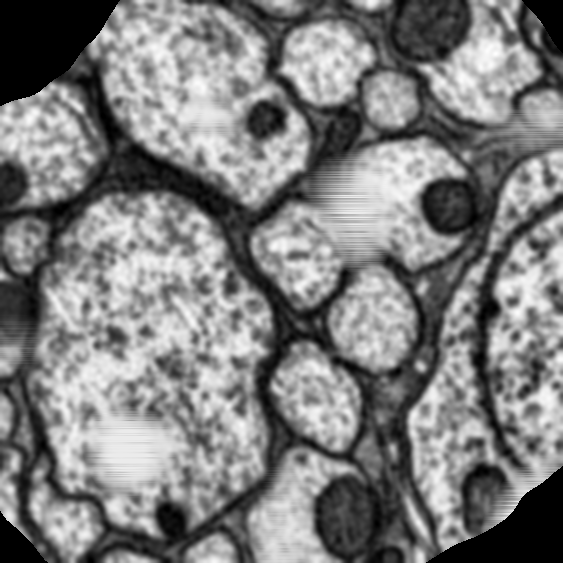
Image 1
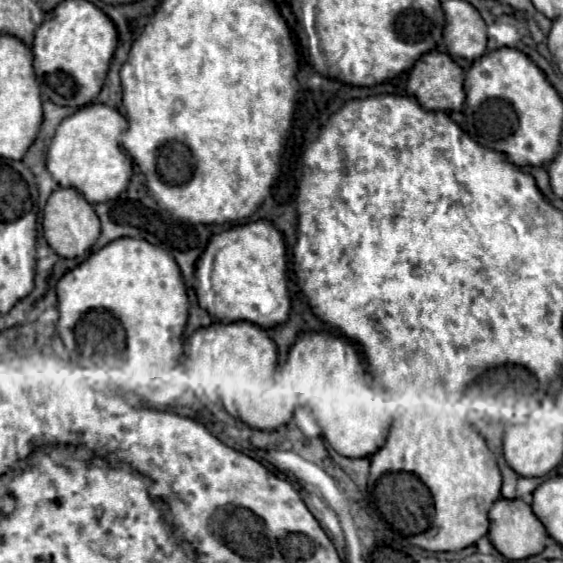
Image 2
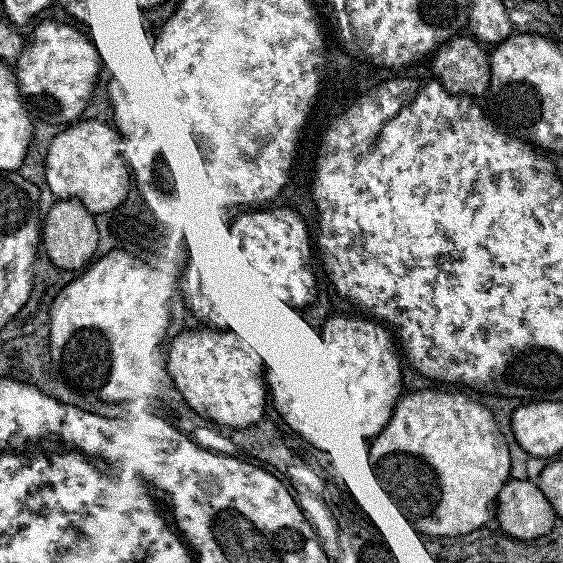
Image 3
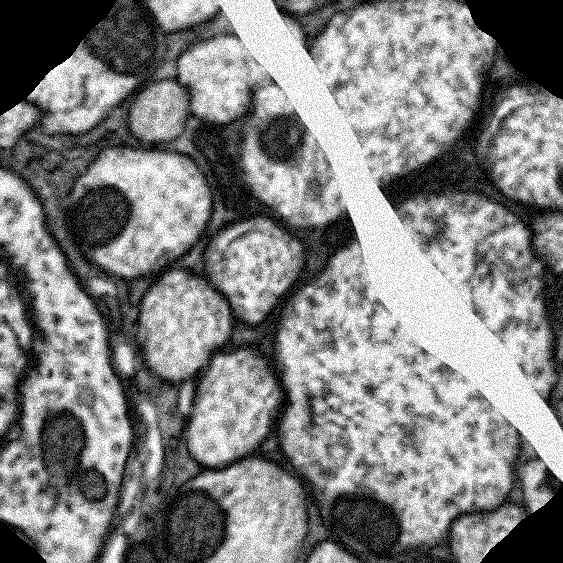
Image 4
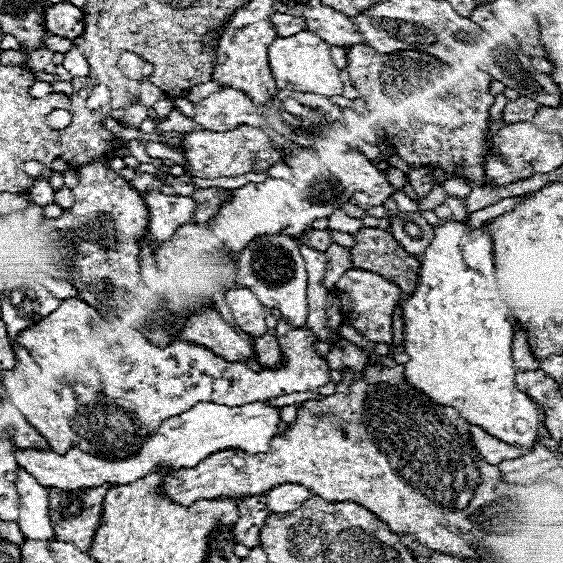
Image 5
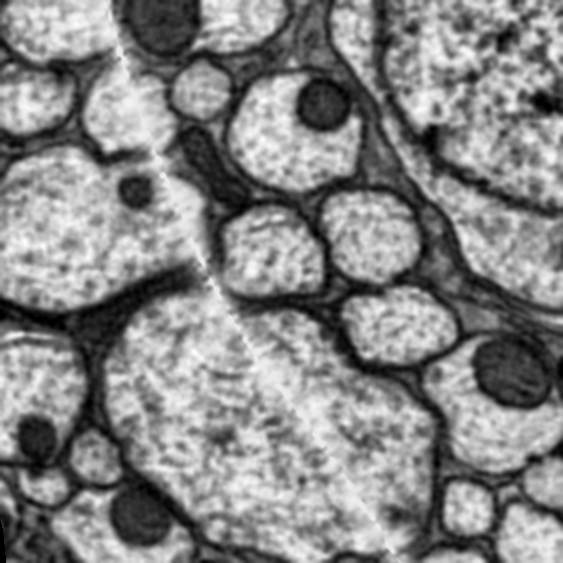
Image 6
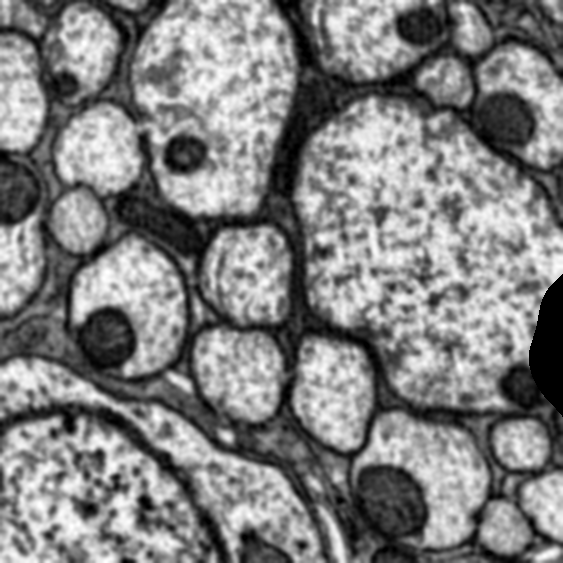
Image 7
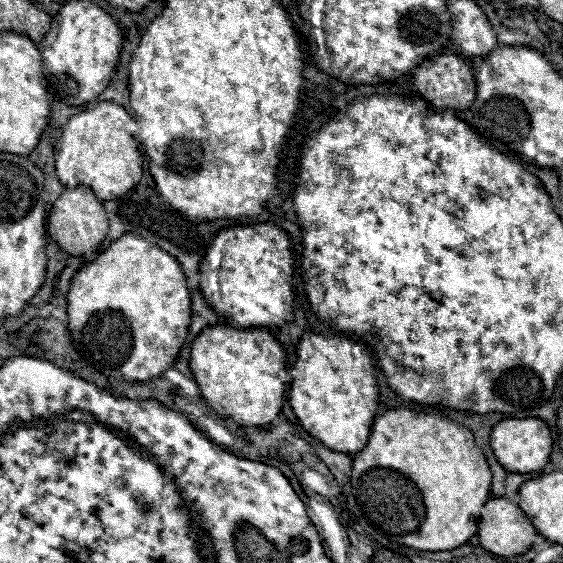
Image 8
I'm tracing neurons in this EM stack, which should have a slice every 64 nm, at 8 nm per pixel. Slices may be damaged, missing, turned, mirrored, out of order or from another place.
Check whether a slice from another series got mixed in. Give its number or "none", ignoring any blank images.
5

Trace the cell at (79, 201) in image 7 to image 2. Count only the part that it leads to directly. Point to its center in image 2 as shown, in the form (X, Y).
(71, 226)

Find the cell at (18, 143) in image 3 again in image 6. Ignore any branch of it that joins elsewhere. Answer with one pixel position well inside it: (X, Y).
(67, 19)

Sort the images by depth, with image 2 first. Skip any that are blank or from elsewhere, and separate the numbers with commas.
2, 4, 3, 8, 7, 1, 6

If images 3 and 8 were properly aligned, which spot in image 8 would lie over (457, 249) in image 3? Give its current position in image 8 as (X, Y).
(442, 264)

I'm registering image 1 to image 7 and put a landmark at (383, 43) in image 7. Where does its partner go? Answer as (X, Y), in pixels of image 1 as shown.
(45, 173)

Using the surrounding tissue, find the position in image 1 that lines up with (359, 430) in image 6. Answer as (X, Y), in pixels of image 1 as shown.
(210, 427)

